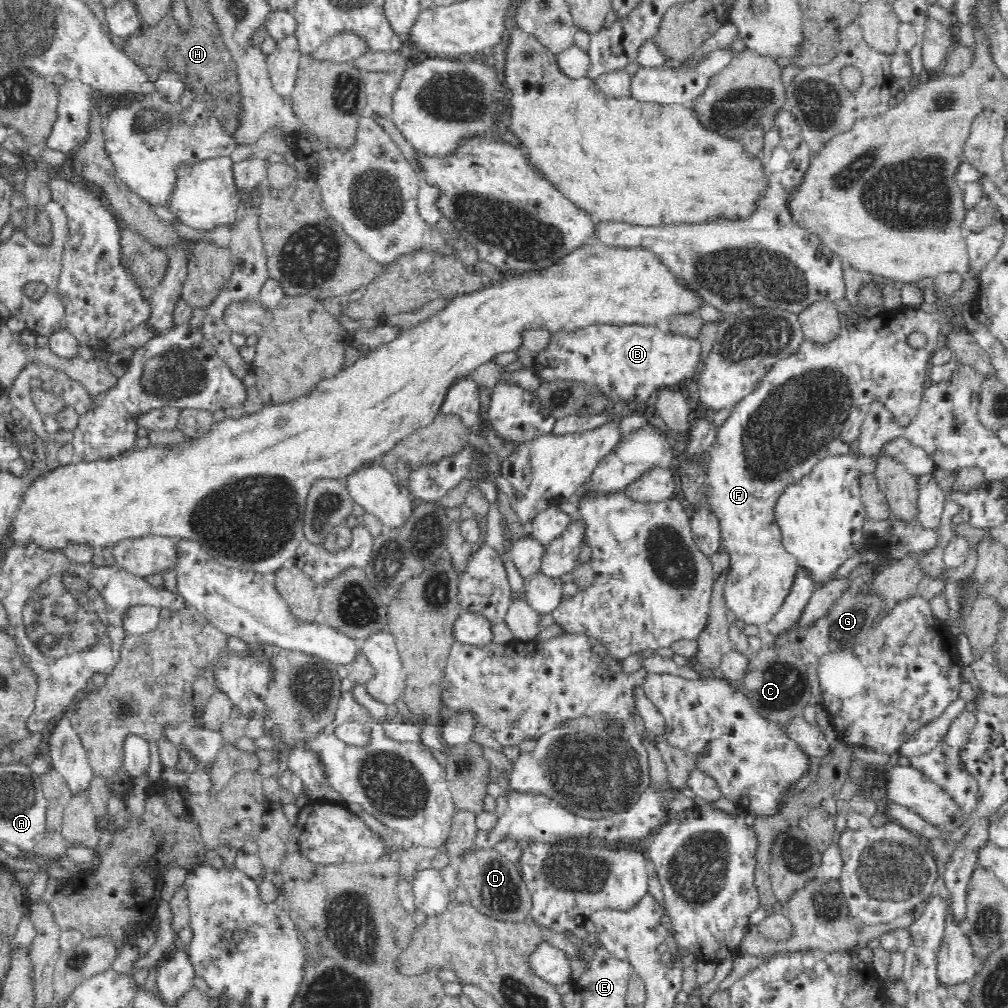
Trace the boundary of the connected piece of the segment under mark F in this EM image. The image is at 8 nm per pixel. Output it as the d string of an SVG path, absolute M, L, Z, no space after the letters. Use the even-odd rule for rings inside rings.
M911 308L883 310L878 316L860 318L857 326L852 326L848 318L842 316L841 324L841 334L832 342L812 344L804 340L796 354L770 368L757 390L729 410L727 418L719 425L716 446L708 452L702 465L690 465L684 460L680 461L682 464L677 460L672 464L684 498L693 505L698 501L708 501L712 513L718 517L721 546L730 556L723 588L725 603L736 618L746 624L762 626L770 622L798 574L798 561L786 552L779 524L774 518L778 498L787 487L798 484L804 476L818 469L824 458L849 454L849 445L858 440L870 404L881 402L898 426L910 424L918 414L925 392L928 360L936 345L943 341L939 335L942 327L940 317ZM914 330L926 336L926 344L922 348L914 348L908 342Z

